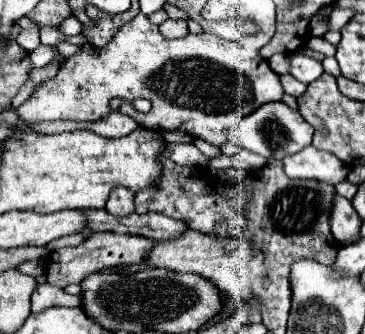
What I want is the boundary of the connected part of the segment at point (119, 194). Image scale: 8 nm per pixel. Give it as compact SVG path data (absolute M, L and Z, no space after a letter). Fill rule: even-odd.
M126 186L112 188L106 202L106 210L114 216L128 216L130 212L134 212L134 192Z

